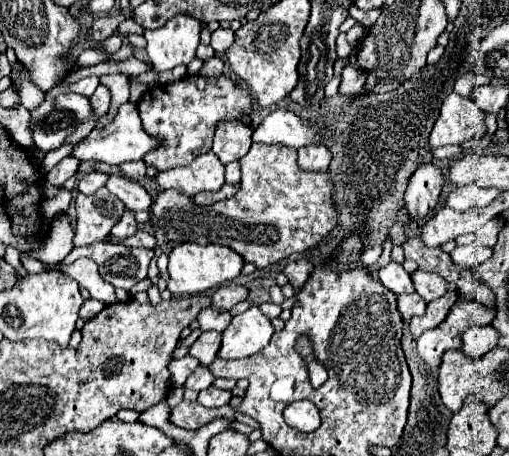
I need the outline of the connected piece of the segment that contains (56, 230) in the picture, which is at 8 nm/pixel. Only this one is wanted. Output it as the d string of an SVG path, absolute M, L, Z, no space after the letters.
M66 214L56 215L51 223L49 237L46 237L47 243L38 251L30 251L27 254L41 262L56 264L64 260L64 258L74 248L73 237L74 231L71 228L70 218Z

